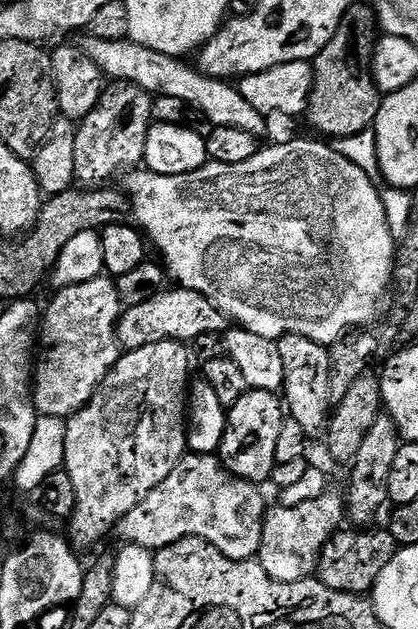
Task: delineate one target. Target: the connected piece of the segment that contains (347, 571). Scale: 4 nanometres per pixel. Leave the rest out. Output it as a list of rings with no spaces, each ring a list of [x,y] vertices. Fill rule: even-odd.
[[[386,528],[347,531],[341,529],[331,536],[319,554],[316,576],[326,588],[335,592],[349,592],[351,595],[368,594],[386,565],[398,551],[398,543],[391,531]]]

